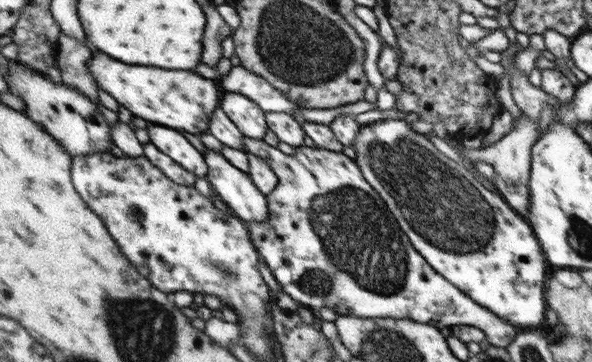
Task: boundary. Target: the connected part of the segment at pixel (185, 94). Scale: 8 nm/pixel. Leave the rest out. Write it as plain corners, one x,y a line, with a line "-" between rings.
102,51
94,55
91,67
100,87
120,99
120,103
128,105
136,115
142,115
154,125
161,124
197,135
206,134
211,129
212,115
220,107
222,91
218,89
216,81
206,79
194,71
170,71
126,65

